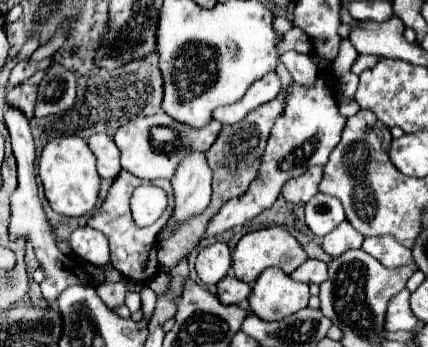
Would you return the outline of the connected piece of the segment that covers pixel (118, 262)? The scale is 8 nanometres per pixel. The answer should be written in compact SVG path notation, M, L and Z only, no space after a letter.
M121 171L119 177L115 179L113 187L109 189L109 195L105 199L105 203L101 205L101 209L89 219L89 227L101 231L103 235L107 235L109 239L109 245L111 245L111 265L127 279L133 279L133 281L141 281L141 283L147 283L159 269L159 263L157 263L157 233L159 229L163 227L163 223L167 223L169 215L171 215L171 209L173 209L173 201L169 201L169 207L165 209L165 213L157 219L157 223L149 225L149 227L137 227L131 219L131 209L129 209L129 197L133 193L135 187L139 187L141 183L147 183L147 181L141 181L137 177L133 177L131 173L127 171Z

